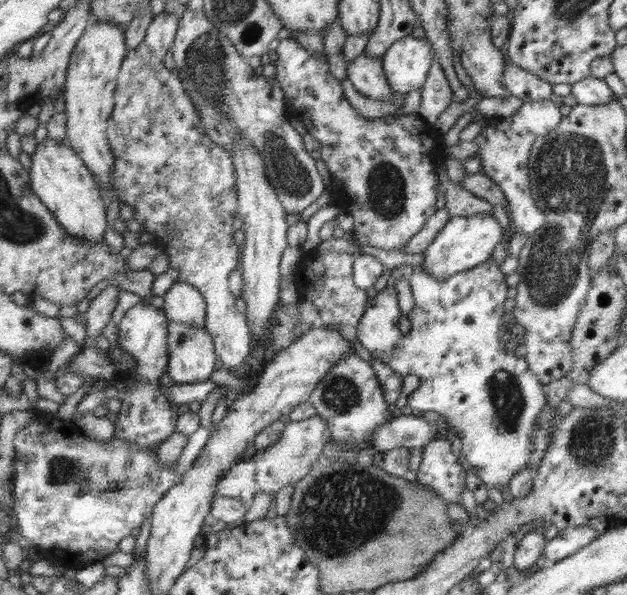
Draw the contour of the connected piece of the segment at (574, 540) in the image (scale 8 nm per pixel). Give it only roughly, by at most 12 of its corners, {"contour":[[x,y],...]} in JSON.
{"contour":[[588,526],[566,527],[546,541],[547,563],[562,560],[599,536]]}

